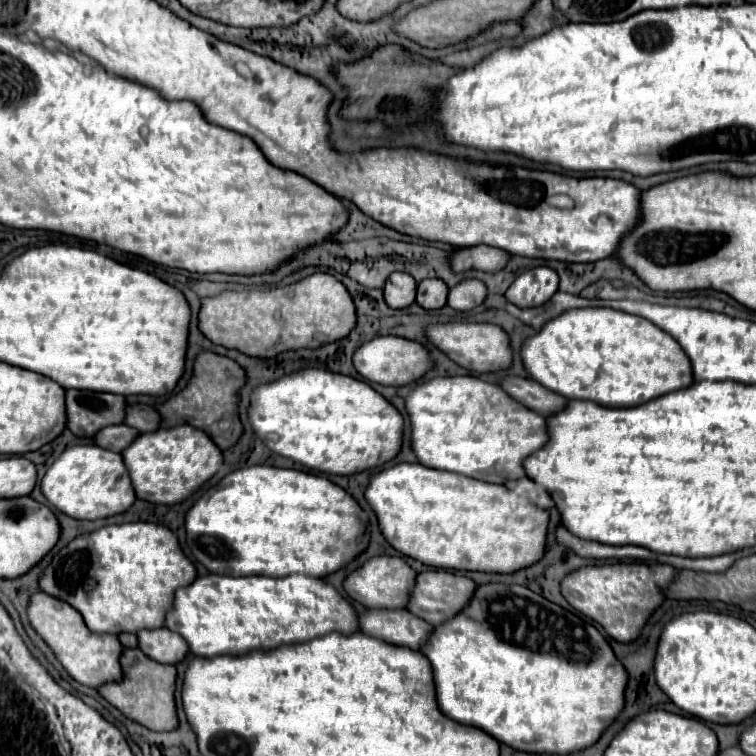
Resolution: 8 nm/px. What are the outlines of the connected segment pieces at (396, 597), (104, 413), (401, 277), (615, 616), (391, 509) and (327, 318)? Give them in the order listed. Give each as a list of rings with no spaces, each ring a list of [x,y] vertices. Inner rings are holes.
[[[378,555],[378,557],[372,557],[370,561],[366,561],[362,567],[352,571],[344,579],[344,591],[348,593],[348,597],[352,597],[354,601],[362,603],[364,607],[404,609],[406,607],[406,599],[408,599],[408,591],[410,591],[410,587],[414,583],[414,577],[416,577],[416,571],[412,571],[406,565],[404,559]]]
[[[66,389],[66,427],[78,437],[92,437],[104,425],[122,423],[124,407],[122,395]]]
[[[392,273],[392,277],[384,285],[386,303],[392,309],[408,307],[416,297],[416,281],[408,273]]]
[[[660,563],[592,565],[568,573],[560,583],[560,591],[576,611],[600,623],[612,639],[628,643],[638,637],[640,627],[646,623],[648,615],[662,603],[662,589],[674,579],[674,575],[674,567]]]
[[[398,463],[374,473],[364,491],[384,539],[406,557],[440,569],[512,573],[536,563],[546,545],[548,513],[528,499],[508,491],[504,485],[478,481],[466,475],[438,471],[420,463]]]
[[[312,273],[298,283],[274,287],[268,291],[222,291],[214,297],[202,297],[198,313],[198,327],[212,343],[238,349],[252,357],[274,357],[286,349],[318,347],[346,337],[354,325],[356,313],[352,297],[348,295],[346,287],[328,273]],[[294,287],[300,287],[300,297],[294,295]]]

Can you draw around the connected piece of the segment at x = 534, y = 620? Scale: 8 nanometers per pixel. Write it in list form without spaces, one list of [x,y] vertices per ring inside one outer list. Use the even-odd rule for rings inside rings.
[[[488,583],[488,585],[476,585],[474,595],[470,601],[450,619],[444,621],[442,625],[434,625],[432,633],[420,647],[420,653],[428,657],[434,673],[434,687],[436,687],[436,701],[440,711],[450,717],[452,721],[456,719],[462,725],[472,725],[482,731],[488,731],[494,739],[500,743],[506,743],[518,751],[528,751],[528,753],[550,753],[550,755],[566,755],[578,749],[586,749],[592,743],[598,741],[602,731],[610,725],[610,721],[620,713],[624,705],[624,687],[628,681],[628,675],[622,667],[622,663],[616,659],[612,653],[610,645],[606,643],[604,635],[588,621],[580,619],[576,613],[562,609],[560,605],[544,599],[542,595],[522,587],[522,585],[506,585],[506,583]]]

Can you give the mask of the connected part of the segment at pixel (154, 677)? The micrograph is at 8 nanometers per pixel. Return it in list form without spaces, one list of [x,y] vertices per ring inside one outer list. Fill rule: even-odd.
[[[124,649],[120,655],[120,665],[124,677],[120,681],[104,683],[98,693],[114,705],[120,713],[128,719],[152,729],[152,731],[172,731],[178,725],[176,719],[176,703],[174,703],[174,689],[176,689],[176,667],[162,665],[150,657],[146,657],[140,649]]]

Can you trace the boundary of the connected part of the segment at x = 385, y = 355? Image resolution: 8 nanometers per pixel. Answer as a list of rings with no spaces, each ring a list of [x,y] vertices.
[[[394,335],[374,337],[374,339],[362,343],[354,351],[352,363],[364,379],[380,383],[380,385],[406,385],[406,383],[412,383],[412,381],[420,379],[432,367],[432,361],[428,359],[426,349],[420,343],[408,341],[408,339],[402,339],[402,337],[394,337]]]

